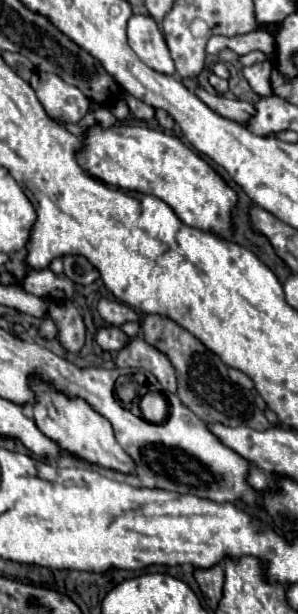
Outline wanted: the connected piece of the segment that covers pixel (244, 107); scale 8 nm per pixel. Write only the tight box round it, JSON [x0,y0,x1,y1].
[196,86,254,122]

